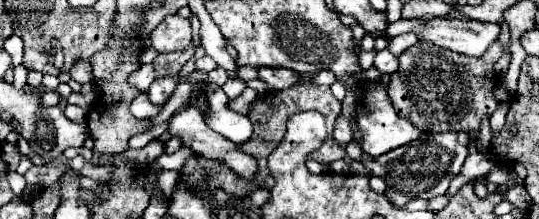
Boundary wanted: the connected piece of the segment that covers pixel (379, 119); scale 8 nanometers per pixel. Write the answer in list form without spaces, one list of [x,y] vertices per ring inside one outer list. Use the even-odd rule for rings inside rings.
[[[357,79],[355,91],[357,91],[357,123],[359,123],[359,129],[363,135],[363,151],[367,155],[379,157],[379,155],[383,155],[395,147],[401,147],[421,135],[421,131],[411,121],[407,121],[395,113],[385,87],[369,89],[365,83],[361,83]]]

